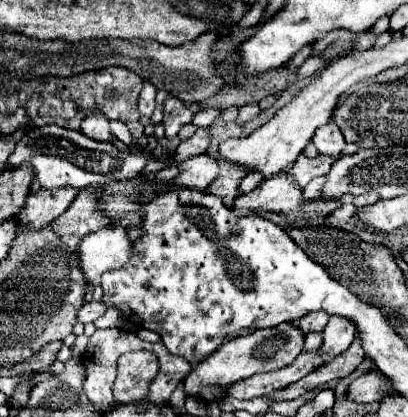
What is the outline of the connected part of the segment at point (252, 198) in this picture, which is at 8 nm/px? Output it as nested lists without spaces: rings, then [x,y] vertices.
[[[277,173],[265,181],[261,181],[251,193],[239,195],[233,203],[233,211],[237,217],[243,217],[253,211],[279,211],[279,213],[295,213],[305,205],[303,191],[289,181],[287,173]]]

